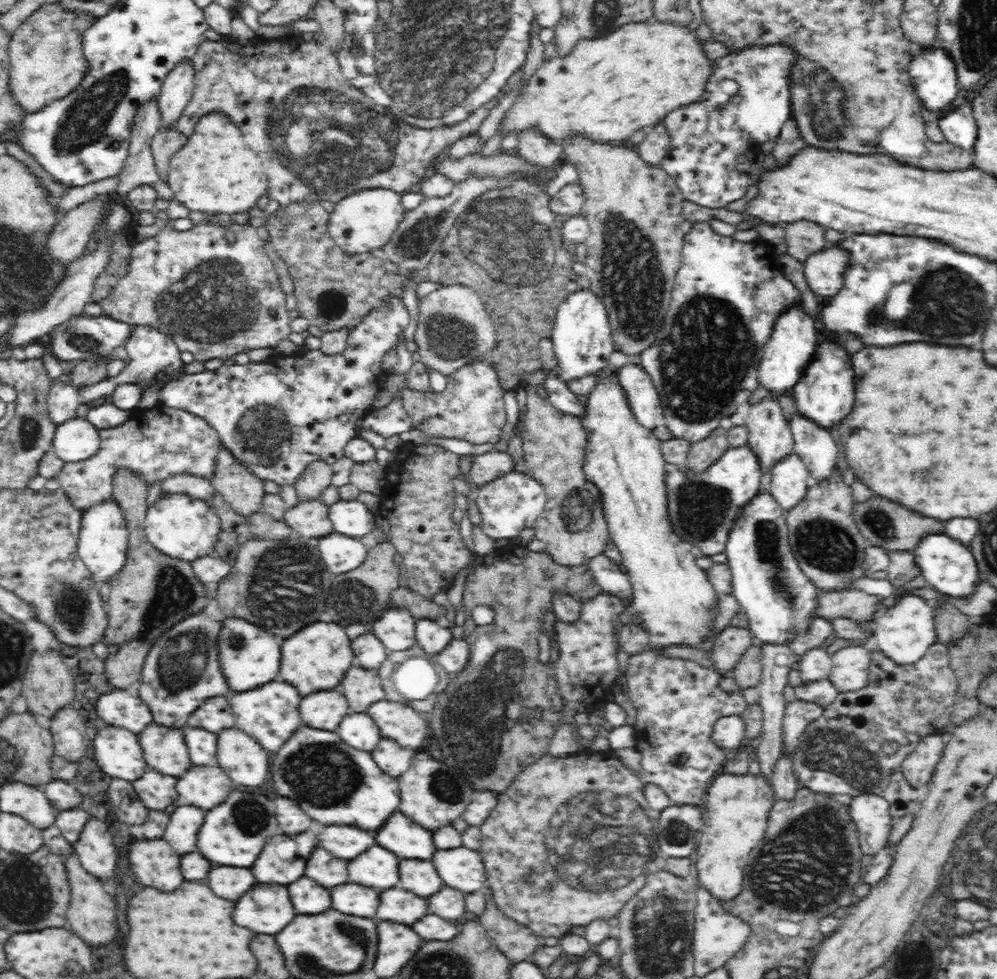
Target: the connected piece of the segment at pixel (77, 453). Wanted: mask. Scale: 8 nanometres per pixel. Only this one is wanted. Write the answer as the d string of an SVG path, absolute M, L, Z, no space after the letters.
M76 417L56 430L53 450L65 463L88 460L102 448L101 429L87 418Z

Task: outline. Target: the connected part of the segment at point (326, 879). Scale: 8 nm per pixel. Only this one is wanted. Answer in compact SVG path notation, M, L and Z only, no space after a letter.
M320 848L316 850L316 854L312 854L306 876L320 882L320 886L324 888L340 886L348 882L348 862L334 858L324 848Z

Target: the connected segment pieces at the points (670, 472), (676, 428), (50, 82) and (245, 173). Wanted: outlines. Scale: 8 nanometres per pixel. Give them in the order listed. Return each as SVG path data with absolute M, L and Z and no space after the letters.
M747 446L728 447L707 467L694 473L693 468L669 464L663 474L665 486L665 505L669 524L679 539L698 546L705 556L725 552L728 540L740 520L744 508L759 496L760 471L756 457Z
M694 222L693 224L692 229L683 234L680 266L676 271L674 286L672 286L672 300L670 300L668 312L666 312L666 318L664 318L664 324L658 330L656 338L643 351L639 352L641 365L651 376L652 382L658 391L664 411L665 425L674 437L686 437L690 442L704 438L706 435L715 432L715 430L719 430L719 422L722 417L727 417L735 412L737 408L743 407L750 393L758 387L756 380L757 368L764 354L764 345L775 329L776 322L786 310L804 308L804 292L794 282L790 282L786 278L774 258L765 255L762 249L766 248L767 245L759 240L744 242L744 240L736 240L734 235L724 236L724 234L718 234L709 222Z
M59 3L36 10L9 40L9 98L24 114L32 114L53 100L68 94L85 71L80 33L94 18L79 12L66 12Z
M220 112L200 118L188 143L172 156L166 183L174 192L173 198L188 210L204 216L247 212L250 206L256 206L268 188L260 158L246 148L240 129Z

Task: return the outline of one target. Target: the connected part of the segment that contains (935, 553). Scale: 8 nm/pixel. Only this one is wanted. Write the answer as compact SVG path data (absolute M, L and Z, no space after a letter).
M932 534L932 536L924 538L922 544L912 552L916 555L916 561L922 569L921 574L936 592L940 592L952 600L968 600L978 590L979 570L970 548L958 544L956 540L952 540L948 536Z

